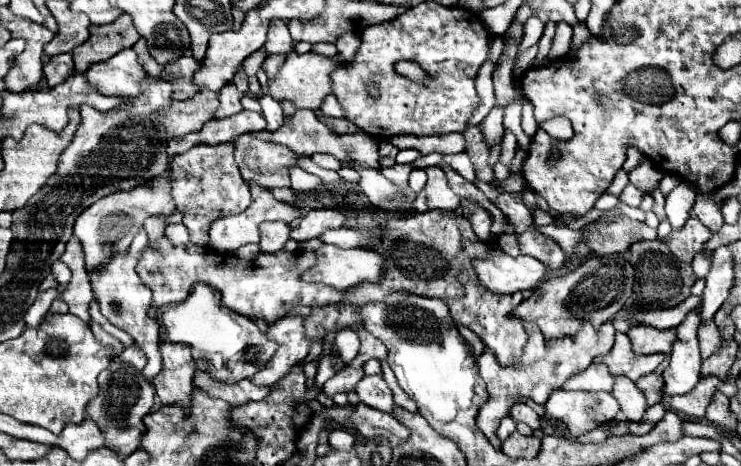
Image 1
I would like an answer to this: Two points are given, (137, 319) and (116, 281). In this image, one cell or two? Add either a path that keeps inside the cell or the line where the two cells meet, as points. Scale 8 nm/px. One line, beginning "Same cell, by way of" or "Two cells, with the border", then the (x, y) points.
Same cell, by way of (131, 300)

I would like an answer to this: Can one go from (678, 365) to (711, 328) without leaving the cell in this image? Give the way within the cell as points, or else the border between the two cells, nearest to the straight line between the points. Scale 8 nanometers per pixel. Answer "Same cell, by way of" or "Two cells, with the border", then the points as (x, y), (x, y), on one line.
Two cells, with the border (702, 321), (697, 331), (698, 344), (700, 347), (700, 354), (702, 360)

